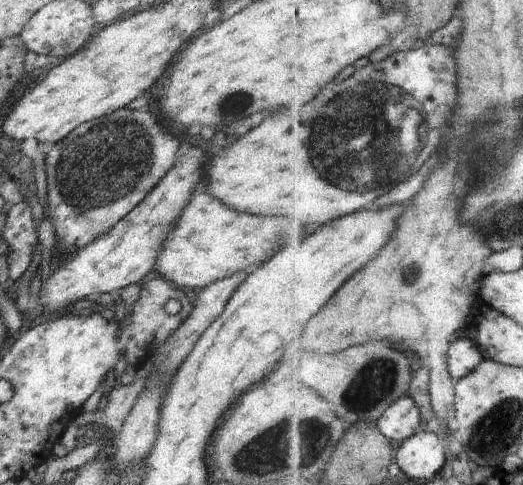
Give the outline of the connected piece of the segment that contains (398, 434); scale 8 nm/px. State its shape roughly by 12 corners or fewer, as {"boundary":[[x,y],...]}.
{"boundary":[[412,397],[396,401],[378,427],[401,445],[418,433],[422,411]]}

